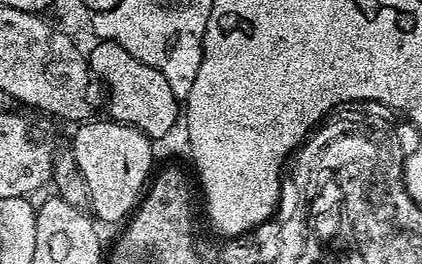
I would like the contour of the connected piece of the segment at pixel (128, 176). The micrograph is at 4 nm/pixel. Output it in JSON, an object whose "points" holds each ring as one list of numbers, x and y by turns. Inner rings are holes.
{"points":[[84,121,77,126,80,128,72,135,70,154,84,179,86,203,89,208,92,206,91,214,101,224,116,223,119,219,124,221,131,216,146,190,146,184,154,171,154,143,137,127,111,121,96,122]]}

